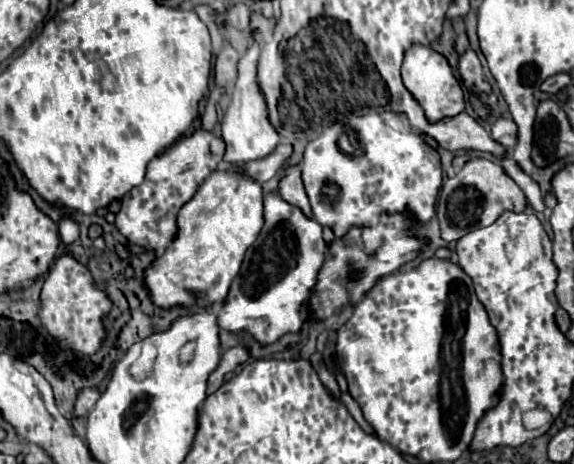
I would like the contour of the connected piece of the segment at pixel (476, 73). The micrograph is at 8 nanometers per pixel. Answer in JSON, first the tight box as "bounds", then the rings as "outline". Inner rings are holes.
{"bounds":[458,49,491,95],"outline":[[[466,49],[466,51],[460,55],[458,71],[460,71],[460,75],[462,75],[462,81],[464,81],[466,89],[472,89],[477,95],[485,91],[491,91],[491,85],[484,81],[480,59],[478,59],[478,55],[476,55],[472,49]]]}

